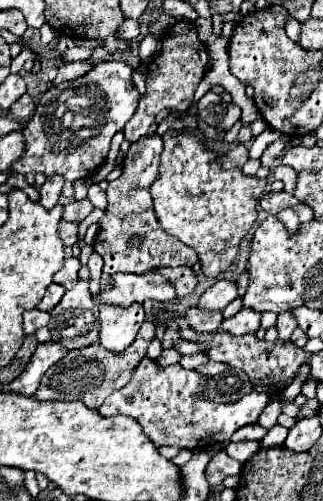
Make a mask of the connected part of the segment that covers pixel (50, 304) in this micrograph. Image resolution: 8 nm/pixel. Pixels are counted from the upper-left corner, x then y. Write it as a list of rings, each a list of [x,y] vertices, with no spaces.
[[[50,284],[48,290],[46,290],[46,298],[40,302],[38,310],[48,310],[48,312],[50,312],[50,310],[62,300],[64,292],[66,292],[64,286],[60,286],[60,284]]]

